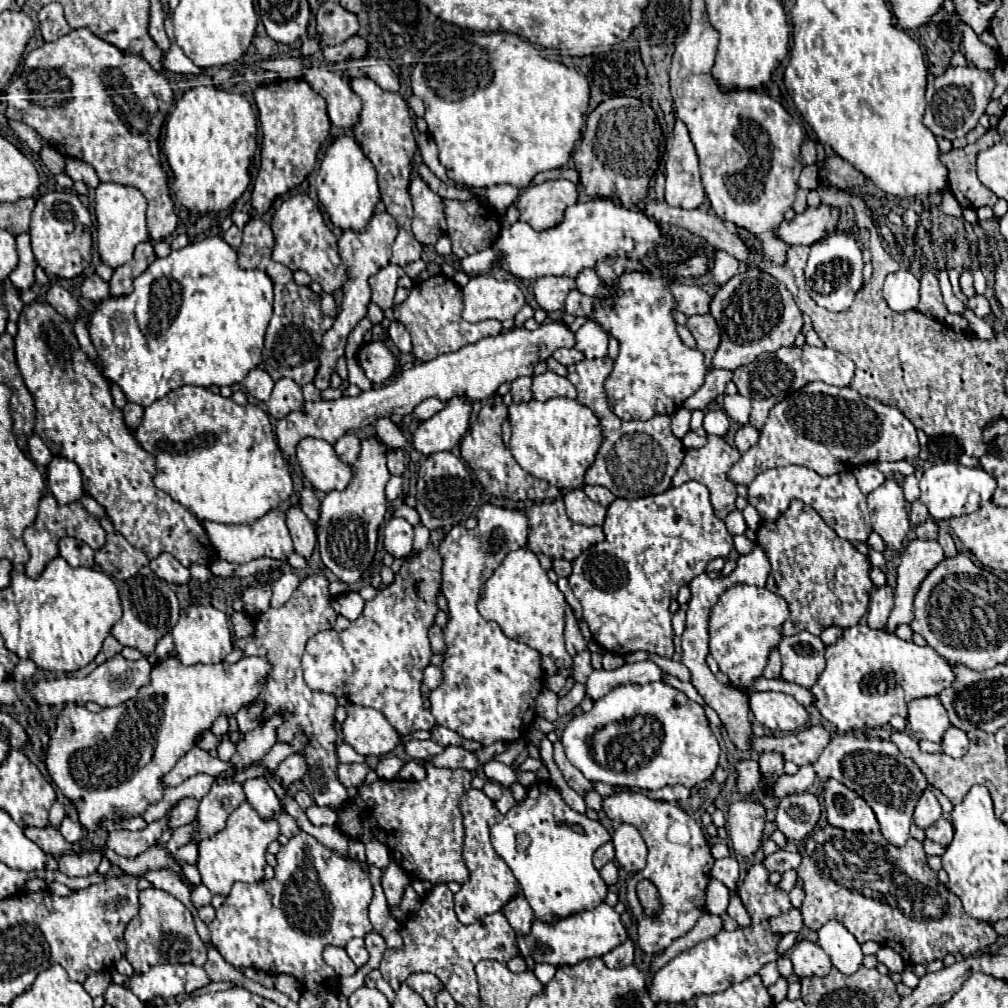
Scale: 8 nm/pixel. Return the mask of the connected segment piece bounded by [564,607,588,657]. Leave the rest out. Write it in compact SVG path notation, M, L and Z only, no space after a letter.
M570 607L566 609L566 629L564 629L564 637L566 637L566 649L568 649L568 653L570 653L572 657L578 655L580 651L588 649L588 647L586 647L586 641L584 641L580 629L578 629L578 623L576 623L574 613L572 613Z

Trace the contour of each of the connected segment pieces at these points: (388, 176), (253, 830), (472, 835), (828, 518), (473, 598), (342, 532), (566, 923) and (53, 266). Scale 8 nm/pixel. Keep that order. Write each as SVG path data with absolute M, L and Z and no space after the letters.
M368 77L352 79L350 85L352 85L352 91L356 95L360 95L362 103L364 103L362 113L360 113L360 121L354 127L354 139L360 143L366 157L374 163L376 173L378 173L378 187L382 193L382 201L386 203L386 211L398 223L398 237L392 245L390 263L404 267L412 261L418 261L420 251L422 251L422 245L416 241L416 237L410 229L410 221L412 221L412 207L410 205L412 203L410 203L410 195L408 195L408 183L410 183L410 171L412 171L412 155L416 151L410 109L408 109L406 101L402 99L400 93L384 91Z
M244 801L230 817L226 827L204 839L198 845L198 871L202 875L202 883L210 889L210 893L218 895L228 895L232 889L232 883L242 881L242 883L258 883L264 879L264 867L266 867L266 849L272 841L278 837L278 821L270 819L264 821L254 813L252 805Z
M470 789L462 795L460 809L464 815L464 829L466 829L464 861L470 869L470 879L454 895L454 901L456 901L456 915L458 915L460 923L470 925L470 923L474 923L474 921L478 921L490 913L500 911L506 905L506 901L510 901L510 897L520 895L522 889L520 889L514 873L506 865L506 861L502 861L502 857L494 851L494 847L490 843L490 825L502 821L502 817L504 817L496 809L494 801L488 799L480 789Z
M788 465L762 471L748 487L748 503L756 507L764 521L776 521L788 509L792 499L800 499L806 505L810 505L824 519L824 523L836 531L840 539L846 539L850 543L866 543L868 535L872 533L866 495L858 489L852 471L822 477L812 469Z
M482 505L476 513L478 525L464 529L454 525L442 545L442 587L448 601L448 623L444 631L446 651L442 653L442 685L430 691L430 711L436 723L456 731L460 737L480 745L494 741L512 743L522 739L536 719L536 697L542 691L540 653L524 643L508 639L502 629L492 629L476 605L482 585L490 579L504 557L526 545L528 519L522 511L508 511L496 505Z
M368 437L360 445L358 461L354 463L354 475L346 489L330 491L322 505L320 505L320 519L318 519L318 549L322 563L344 583L356 583L362 573L370 567L376 543L378 543L378 529L386 515L386 495L384 487L390 479L390 471L386 467L386 453L388 445L380 437Z
M600 903L592 911L582 911L576 915L570 915L566 919L560 919L554 925L548 925L544 921L536 919L530 935L518 937L518 949L524 959L560 967L560 965L576 965L590 957L602 957L604 953L622 945L622 941L626 941L626 937L628 937L626 927L624 927L620 915L614 911L614 907Z
M52 191L38 199L30 225L36 263L60 279L78 277L92 261L92 217L74 191Z

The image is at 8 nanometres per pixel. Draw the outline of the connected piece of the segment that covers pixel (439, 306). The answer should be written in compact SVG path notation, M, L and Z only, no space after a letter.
M434 275L426 281L416 283L410 289L410 295L394 307L394 319L398 319L412 335L412 353L418 361L430 361L442 353L450 353L460 349L466 343L476 343L482 337L498 335L502 331L502 323L488 319L480 323L468 323L462 319L462 289L454 283L454 279Z

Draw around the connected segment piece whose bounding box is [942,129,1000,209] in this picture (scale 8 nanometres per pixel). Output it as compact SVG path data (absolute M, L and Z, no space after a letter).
M988 129L976 143L966 145L964 149L952 149L942 155L942 163L950 171L950 191L958 199L962 207L978 209L978 207L994 207L996 195L982 185L976 175L976 155L1000 141L996 129Z

